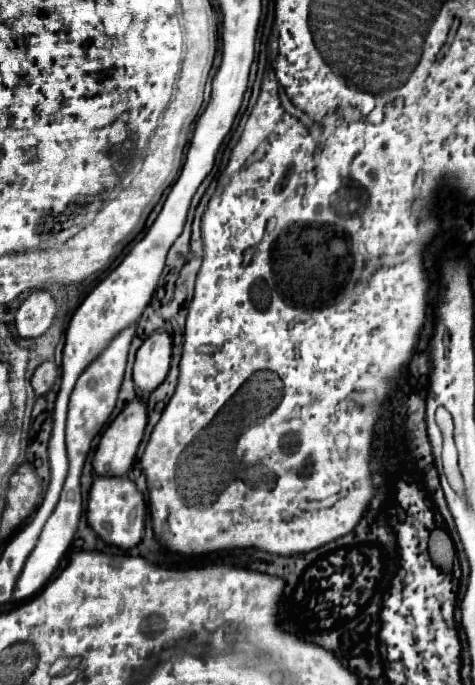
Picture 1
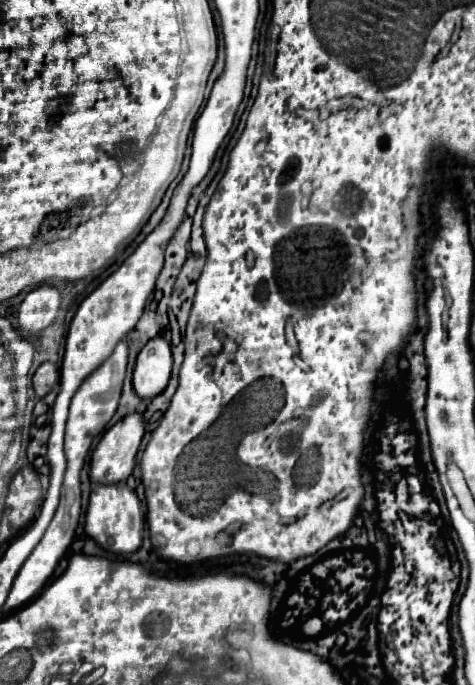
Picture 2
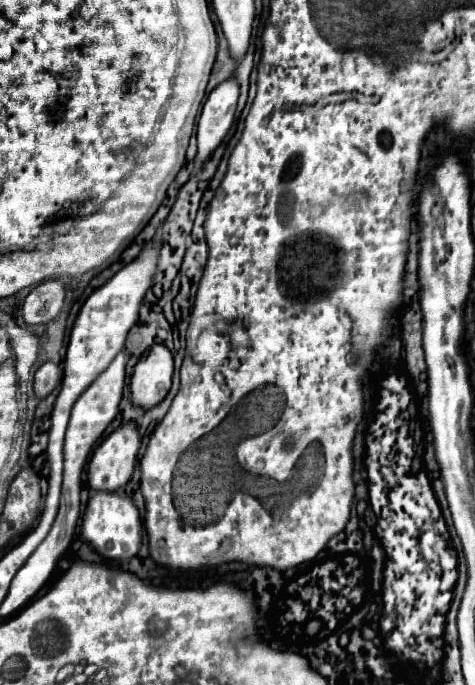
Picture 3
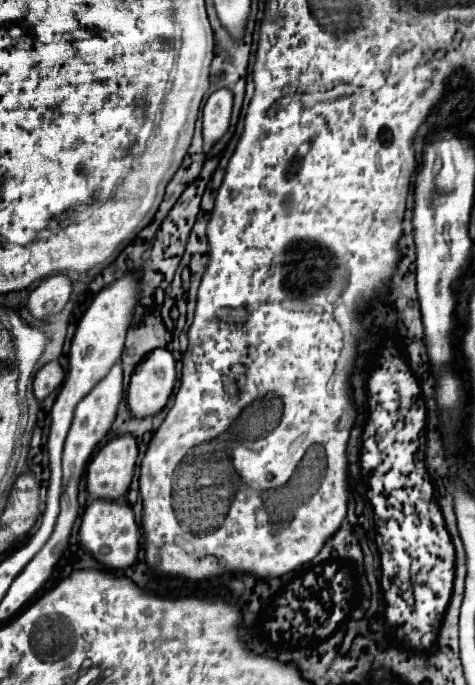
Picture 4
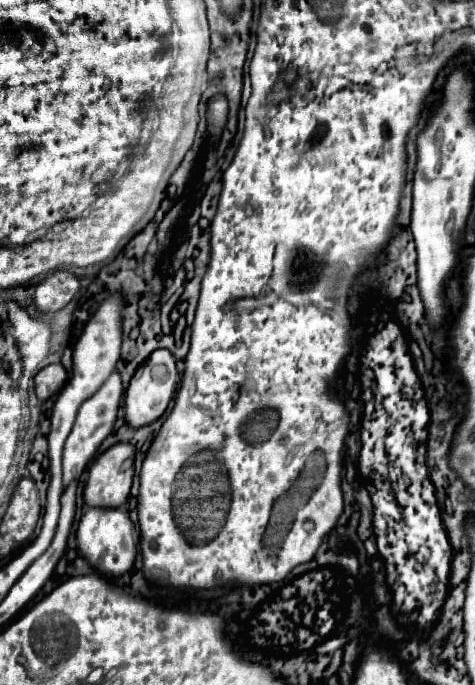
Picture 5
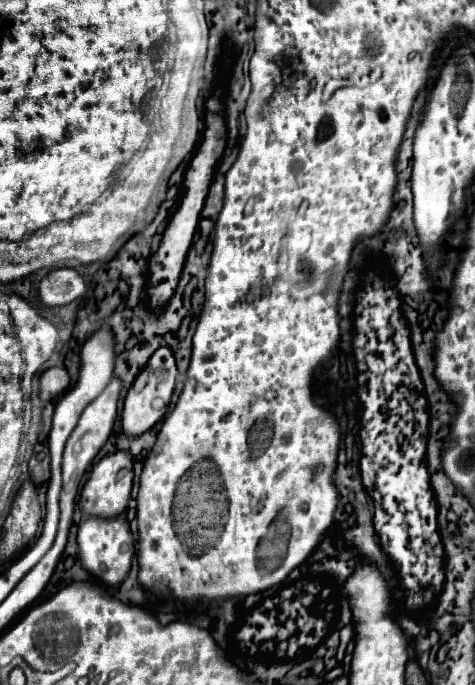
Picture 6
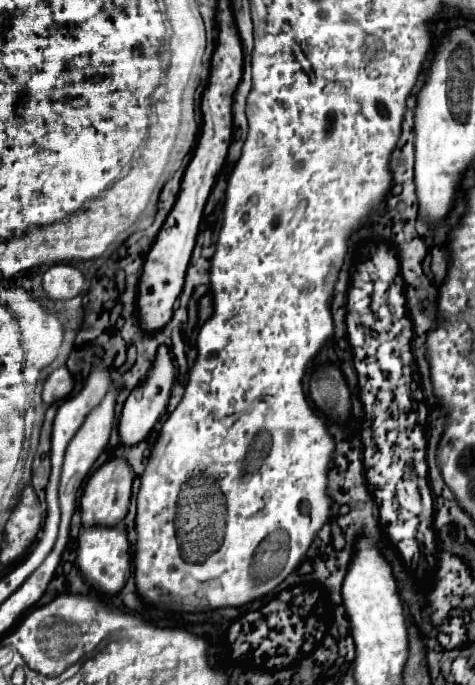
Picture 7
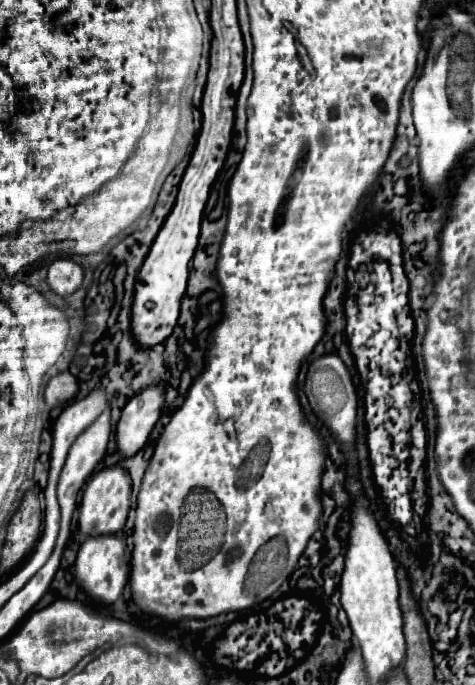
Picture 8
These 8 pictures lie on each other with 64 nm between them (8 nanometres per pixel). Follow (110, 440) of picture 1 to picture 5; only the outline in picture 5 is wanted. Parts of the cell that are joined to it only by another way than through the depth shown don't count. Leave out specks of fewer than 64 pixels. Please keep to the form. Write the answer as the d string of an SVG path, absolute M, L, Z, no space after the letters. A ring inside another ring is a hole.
M118 442L92 462L84 488L88 506L118 508L128 500L134 476L134 454L132 444Z

